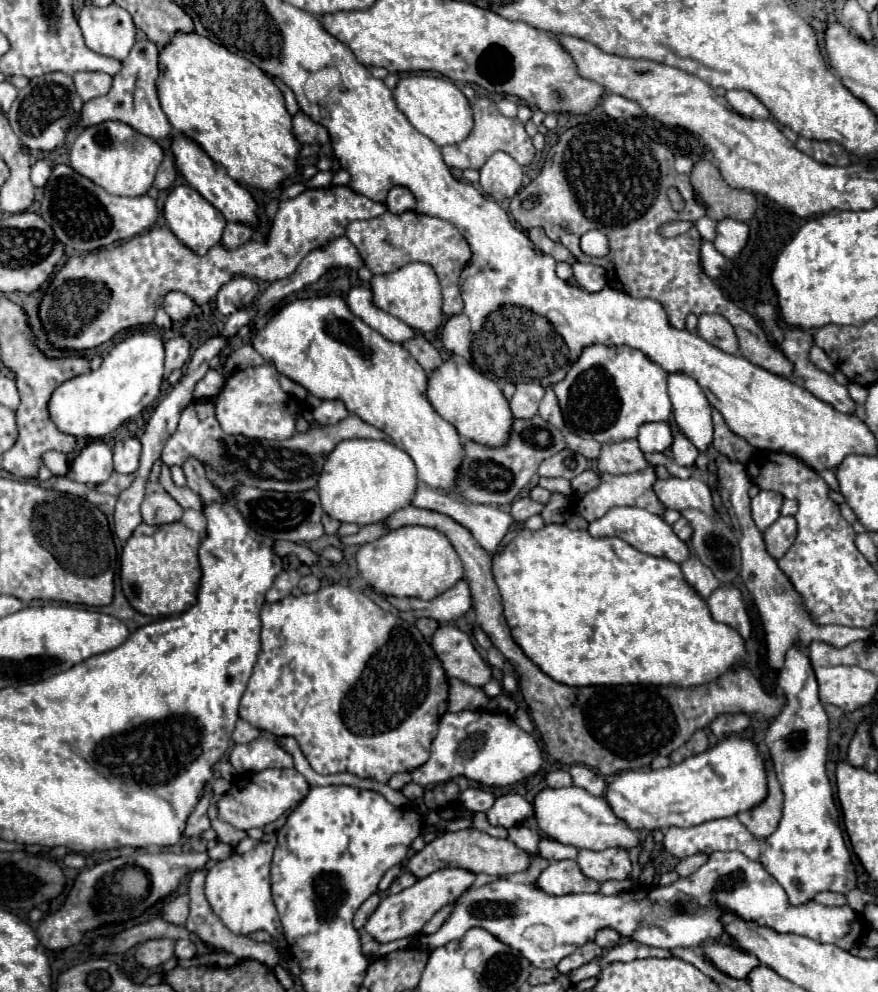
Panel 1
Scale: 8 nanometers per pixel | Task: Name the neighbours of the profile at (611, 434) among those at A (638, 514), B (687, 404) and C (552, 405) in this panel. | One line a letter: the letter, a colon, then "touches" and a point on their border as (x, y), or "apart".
A: apart
B: touches (669, 397)
C: touches (559, 406)

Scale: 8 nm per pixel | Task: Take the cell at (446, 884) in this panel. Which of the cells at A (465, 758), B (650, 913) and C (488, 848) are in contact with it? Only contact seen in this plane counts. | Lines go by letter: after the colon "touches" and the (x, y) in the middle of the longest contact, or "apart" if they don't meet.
A: apart
B: touches (461, 893)
C: touches (448, 868)

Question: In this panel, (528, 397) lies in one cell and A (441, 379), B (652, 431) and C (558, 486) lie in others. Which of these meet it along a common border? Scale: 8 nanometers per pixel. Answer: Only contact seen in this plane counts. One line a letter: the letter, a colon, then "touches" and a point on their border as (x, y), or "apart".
A: touches (511, 409)
B: apart
C: apart

